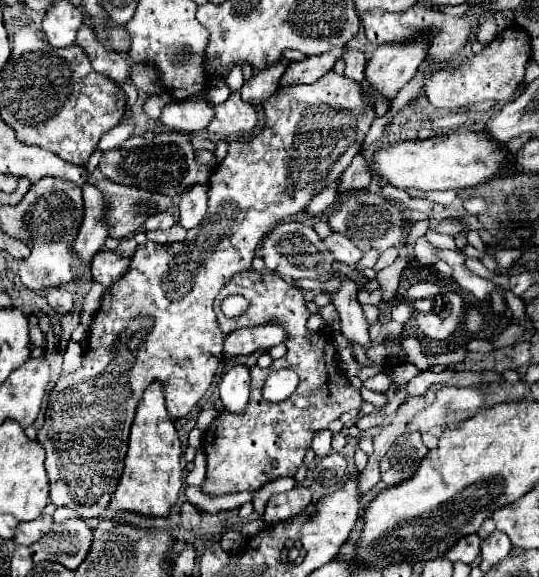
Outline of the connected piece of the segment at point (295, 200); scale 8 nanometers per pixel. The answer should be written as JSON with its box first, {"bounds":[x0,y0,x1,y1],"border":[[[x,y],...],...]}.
{"bounds":[37,73,375,519],"border":[[[327,73],[323,75],[317,83],[313,85],[291,85],[291,87],[281,87],[273,97],[269,97],[265,103],[265,117],[267,123],[261,131],[261,135],[257,135],[251,143],[229,143],[229,153],[223,159],[221,165],[217,165],[211,173],[209,179],[209,209],[203,217],[203,221],[195,227],[187,231],[187,239],[183,243],[173,243],[173,245],[161,245],[155,241],[147,241],[147,245],[137,247],[137,253],[131,257],[131,265],[125,271],[125,275],[115,281],[113,285],[107,287],[101,307],[95,313],[95,319],[89,327],[89,339],[87,339],[87,351],[83,355],[81,367],[75,373],[63,373],[59,375],[51,395],[49,395],[49,405],[47,405],[47,413],[45,413],[45,423],[37,433],[37,441],[43,445],[43,449],[47,451],[47,459],[45,459],[45,467],[47,467],[47,475],[49,475],[49,487],[51,487],[51,495],[49,501],[55,507],[69,507],[73,509],[81,519],[91,519],[91,517],[99,517],[107,507],[109,507],[109,499],[111,493],[115,491],[121,473],[123,473],[123,459],[125,459],[125,449],[127,449],[127,439],[129,439],[129,429],[135,417],[135,409],[143,397],[143,391],[147,385],[151,383],[161,383],[163,385],[163,393],[165,393],[165,405],[167,405],[167,413],[173,419],[183,419],[191,413],[191,409],[199,403],[199,399],[205,395],[205,391],[209,389],[209,385],[213,383],[215,371],[223,358],[223,341],[225,341],[225,333],[219,329],[217,325],[217,317],[213,313],[213,301],[217,297],[217,293],[223,287],[223,283],[227,283],[239,271],[246,271],[252,268],[252,262],[255,258],[257,247],[261,245],[261,239],[265,237],[265,231],[271,231],[279,219],[287,219],[291,215],[297,215],[299,211],[303,211],[309,201],[321,191],[325,189],[331,181],[335,181],[351,163],[351,159],[361,151],[361,143],[375,119],[375,111],[369,109],[369,105],[365,105],[365,97],[361,97],[361,85],[345,75],[337,75],[337,73]]]}

